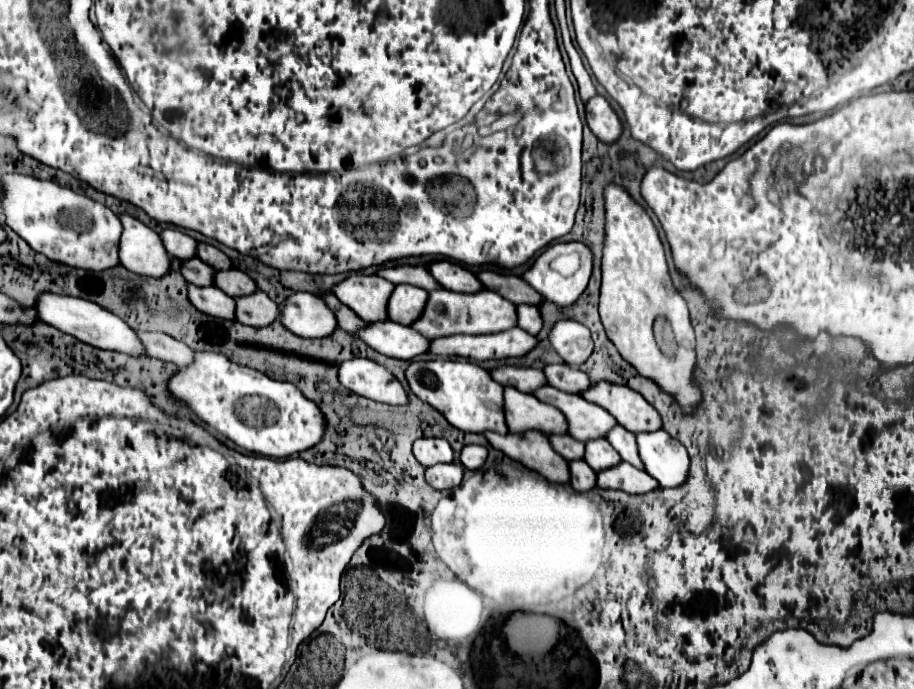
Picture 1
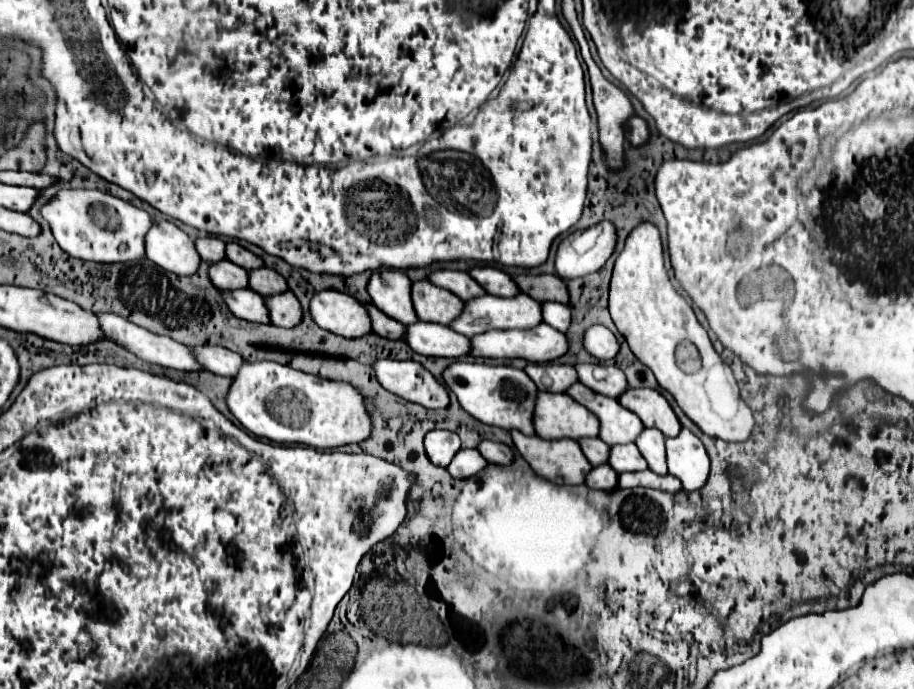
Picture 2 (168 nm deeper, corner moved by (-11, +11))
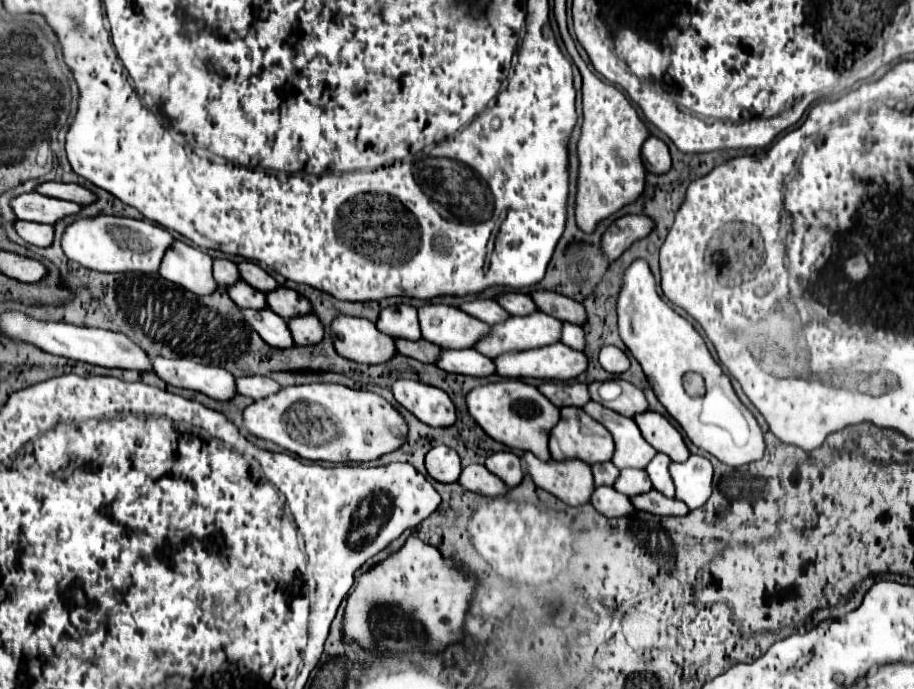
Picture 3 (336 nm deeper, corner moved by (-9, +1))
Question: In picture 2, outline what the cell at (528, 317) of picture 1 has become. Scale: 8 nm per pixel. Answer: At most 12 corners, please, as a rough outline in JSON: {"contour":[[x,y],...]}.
{"contour":[[543,303],[543,321],[567,333],[571,311],[563,303]]}

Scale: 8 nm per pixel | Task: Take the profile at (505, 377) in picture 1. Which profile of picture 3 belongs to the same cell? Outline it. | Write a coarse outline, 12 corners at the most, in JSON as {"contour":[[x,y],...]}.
{"contour":[[545,381],[537,387],[555,407],[583,407],[585,383]]}

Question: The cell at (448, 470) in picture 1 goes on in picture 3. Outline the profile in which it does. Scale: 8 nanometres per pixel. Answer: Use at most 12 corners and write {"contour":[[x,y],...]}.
{"contour":[[485,465],[463,467],[459,485],[467,491],[497,497],[507,485]]}

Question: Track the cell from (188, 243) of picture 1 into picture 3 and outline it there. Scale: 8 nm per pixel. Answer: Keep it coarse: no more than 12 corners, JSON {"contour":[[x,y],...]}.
{"contour":[[213,259],[213,277],[219,287],[239,281],[237,265]]}

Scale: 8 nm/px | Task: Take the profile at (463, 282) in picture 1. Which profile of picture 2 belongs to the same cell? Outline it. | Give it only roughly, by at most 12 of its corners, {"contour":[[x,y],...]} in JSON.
{"contour":[[475,267],[471,277],[491,295],[521,293],[509,275],[495,267]]}

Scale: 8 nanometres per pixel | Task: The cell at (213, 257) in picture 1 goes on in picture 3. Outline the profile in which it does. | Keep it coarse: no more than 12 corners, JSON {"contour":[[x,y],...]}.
{"contour":[[241,261],[241,279],[263,293],[277,289],[277,281],[251,261]]}

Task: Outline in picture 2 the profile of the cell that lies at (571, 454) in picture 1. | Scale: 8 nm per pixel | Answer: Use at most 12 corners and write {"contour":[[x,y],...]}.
{"contour":[[601,439],[579,441],[591,465],[603,465],[609,447]]}

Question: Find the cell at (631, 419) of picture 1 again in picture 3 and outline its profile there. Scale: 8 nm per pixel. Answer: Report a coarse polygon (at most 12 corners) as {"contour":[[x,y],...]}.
{"contour":[[655,411],[633,417],[641,435],[671,461],[685,461],[681,433]]}

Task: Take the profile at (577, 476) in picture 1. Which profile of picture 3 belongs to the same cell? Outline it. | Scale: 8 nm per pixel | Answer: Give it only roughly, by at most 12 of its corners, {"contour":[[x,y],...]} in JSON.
{"contour":[[609,485],[597,487],[591,505],[605,517],[633,511],[627,495]]}

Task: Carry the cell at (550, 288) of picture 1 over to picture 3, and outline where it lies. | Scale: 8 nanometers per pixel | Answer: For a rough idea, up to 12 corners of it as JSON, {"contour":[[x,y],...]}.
{"contour":[[645,215],[613,221],[601,237],[601,255],[615,261],[649,235]]}

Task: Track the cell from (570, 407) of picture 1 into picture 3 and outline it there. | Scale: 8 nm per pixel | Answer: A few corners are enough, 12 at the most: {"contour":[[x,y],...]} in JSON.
{"contour":[[589,401],[615,441],[613,465],[645,469],[657,453],[633,419]]}

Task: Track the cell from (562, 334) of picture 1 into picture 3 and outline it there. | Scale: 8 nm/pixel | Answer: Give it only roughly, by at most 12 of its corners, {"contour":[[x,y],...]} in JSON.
{"contour":[[605,345],[599,351],[599,363],[607,373],[629,369],[627,355]]}

